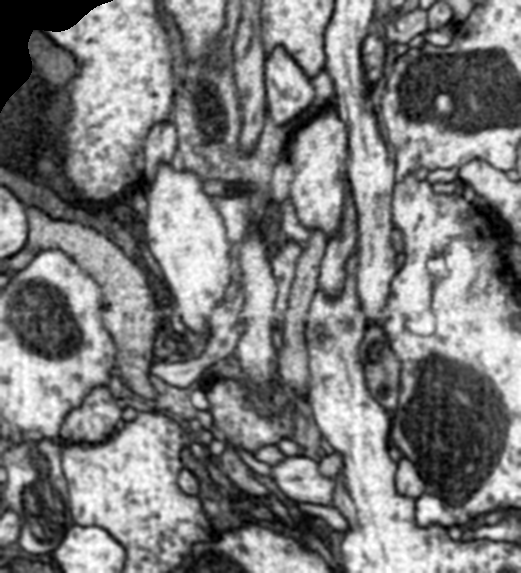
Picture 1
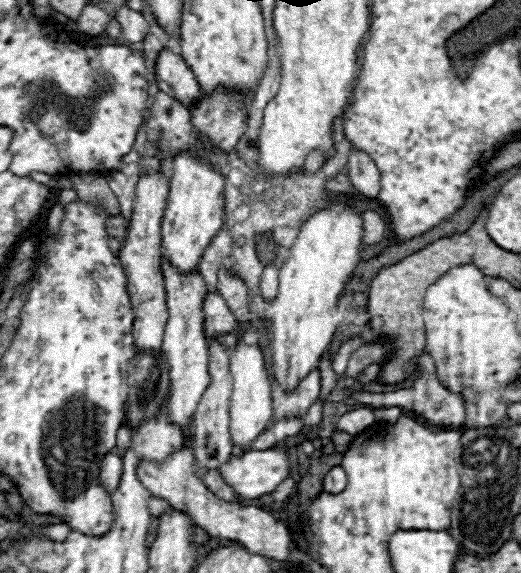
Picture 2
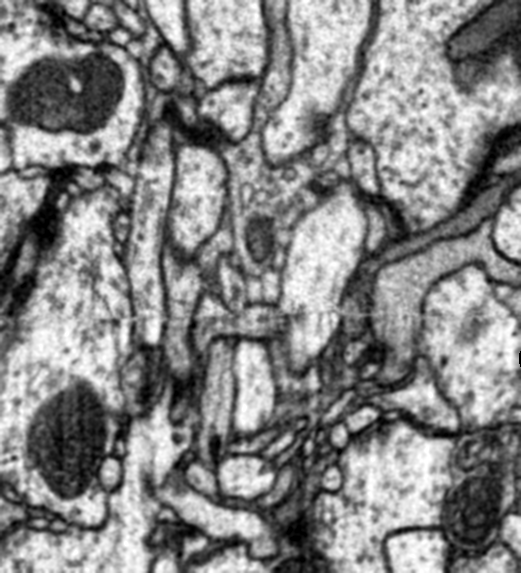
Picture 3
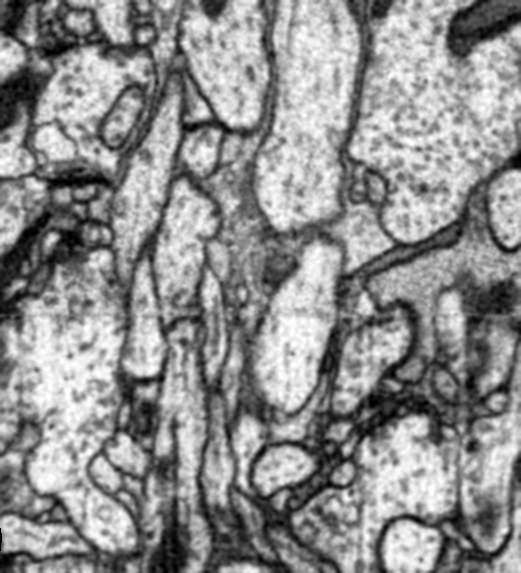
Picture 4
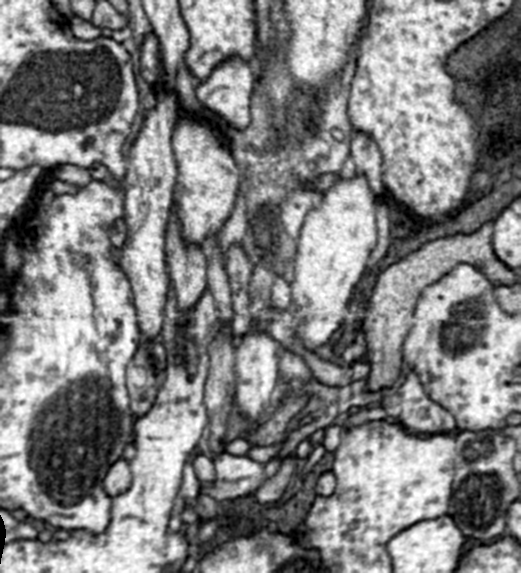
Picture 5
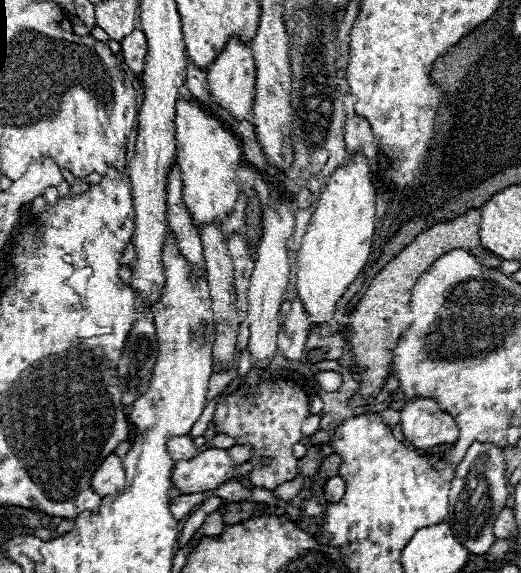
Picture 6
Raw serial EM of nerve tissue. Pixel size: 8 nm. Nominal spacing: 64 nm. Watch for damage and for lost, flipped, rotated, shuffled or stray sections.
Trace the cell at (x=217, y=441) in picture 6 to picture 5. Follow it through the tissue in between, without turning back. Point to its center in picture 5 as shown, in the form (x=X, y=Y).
(x=240, y=448)

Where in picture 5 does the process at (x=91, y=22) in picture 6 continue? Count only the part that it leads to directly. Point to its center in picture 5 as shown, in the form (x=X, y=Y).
(x=82, y=5)

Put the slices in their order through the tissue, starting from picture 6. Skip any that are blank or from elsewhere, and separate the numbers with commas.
6, 1, 5, 3, 2, 4

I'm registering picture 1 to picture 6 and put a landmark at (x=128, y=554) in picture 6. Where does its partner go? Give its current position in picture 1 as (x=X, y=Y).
(x=390, y=567)

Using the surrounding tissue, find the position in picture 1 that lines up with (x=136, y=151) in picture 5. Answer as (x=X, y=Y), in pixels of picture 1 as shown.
(x=382, y=156)

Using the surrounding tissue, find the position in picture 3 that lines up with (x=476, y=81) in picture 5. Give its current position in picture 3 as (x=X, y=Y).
(x=474, y=70)

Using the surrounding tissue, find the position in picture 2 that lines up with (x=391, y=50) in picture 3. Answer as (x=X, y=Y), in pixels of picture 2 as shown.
(x=386, y=52)

